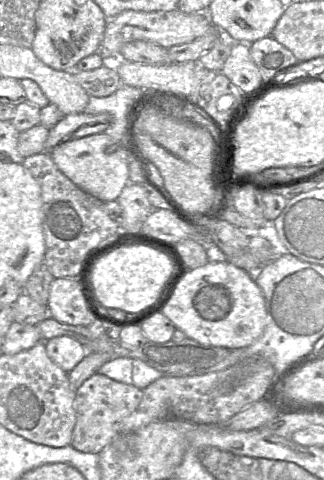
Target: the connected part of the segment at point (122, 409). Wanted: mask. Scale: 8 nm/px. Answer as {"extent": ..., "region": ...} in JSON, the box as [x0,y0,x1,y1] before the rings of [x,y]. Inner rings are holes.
{"extent":[72,373,143,454],"region":[[[100,373],[90,376],[76,390],[72,447],[84,453],[99,454],[118,435],[118,421],[136,411],[142,397],[143,390],[133,384],[118,382]]]}

